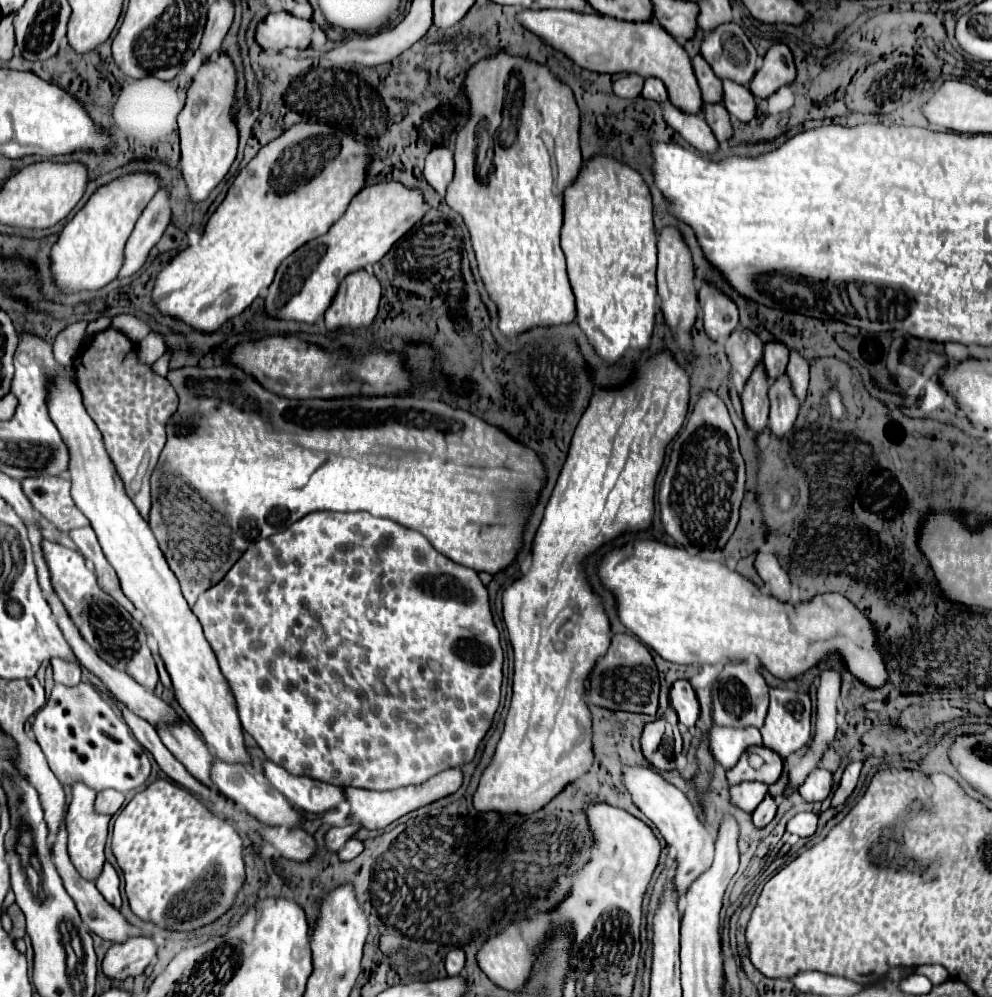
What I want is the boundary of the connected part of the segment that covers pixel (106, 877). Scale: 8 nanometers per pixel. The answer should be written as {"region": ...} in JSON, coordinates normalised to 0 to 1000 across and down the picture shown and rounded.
{"region":[[[105,866],[105,872],[103,872],[103,876],[99,878],[99,882],[97,882],[97,890],[99,890],[99,894],[105,898],[105,902],[111,906],[111,908],[115,908],[117,912],[123,908],[123,902],[121,902],[121,894],[119,894],[119,890],[121,890],[121,882],[119,882],[119,876],[117,876],[117,872],[113,870],[113,866]]]}

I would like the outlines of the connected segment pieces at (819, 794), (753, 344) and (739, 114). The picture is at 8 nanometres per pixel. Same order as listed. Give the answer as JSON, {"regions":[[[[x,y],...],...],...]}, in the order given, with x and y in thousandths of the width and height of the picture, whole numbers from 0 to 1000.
{"regions":[[[[823,769],[815,781],[810,783],[810,787],[806,789],[806,797],[813,801],[813,803],[831,803],[835,797],[837,797],[837,791],[839,791],[839,775],[833,773],[833,771],[827,771]]],[[[742,330],[732,342],[732,356],[738,370],[754,382],[762,366],[768,362],[770,344],[754,330]]],[[[728,79],[730,99],[728,105],[734,109],[738,117],[744,121],[756,121],[762,115],[762,99],[754,87],[738,83],[736,79]]]]}

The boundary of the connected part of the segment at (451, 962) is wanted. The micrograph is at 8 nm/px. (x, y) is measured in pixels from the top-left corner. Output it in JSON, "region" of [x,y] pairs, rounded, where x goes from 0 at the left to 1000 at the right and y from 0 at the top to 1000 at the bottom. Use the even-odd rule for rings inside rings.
{"region":[[[460,950],[450,958],[450,974],[454,980],[458,980],[466,970],[468,970],[468,954]]]}

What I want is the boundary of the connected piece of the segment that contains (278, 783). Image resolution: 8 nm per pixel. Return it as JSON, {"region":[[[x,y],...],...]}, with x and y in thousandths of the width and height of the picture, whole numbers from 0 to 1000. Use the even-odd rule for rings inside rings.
{"region":[[[272,761],[264,765],[268,781],[290,801],[290,805],[306,815],[327,815],[347,803],[345,789],[317,783],[313,779],[298,779]]]}

